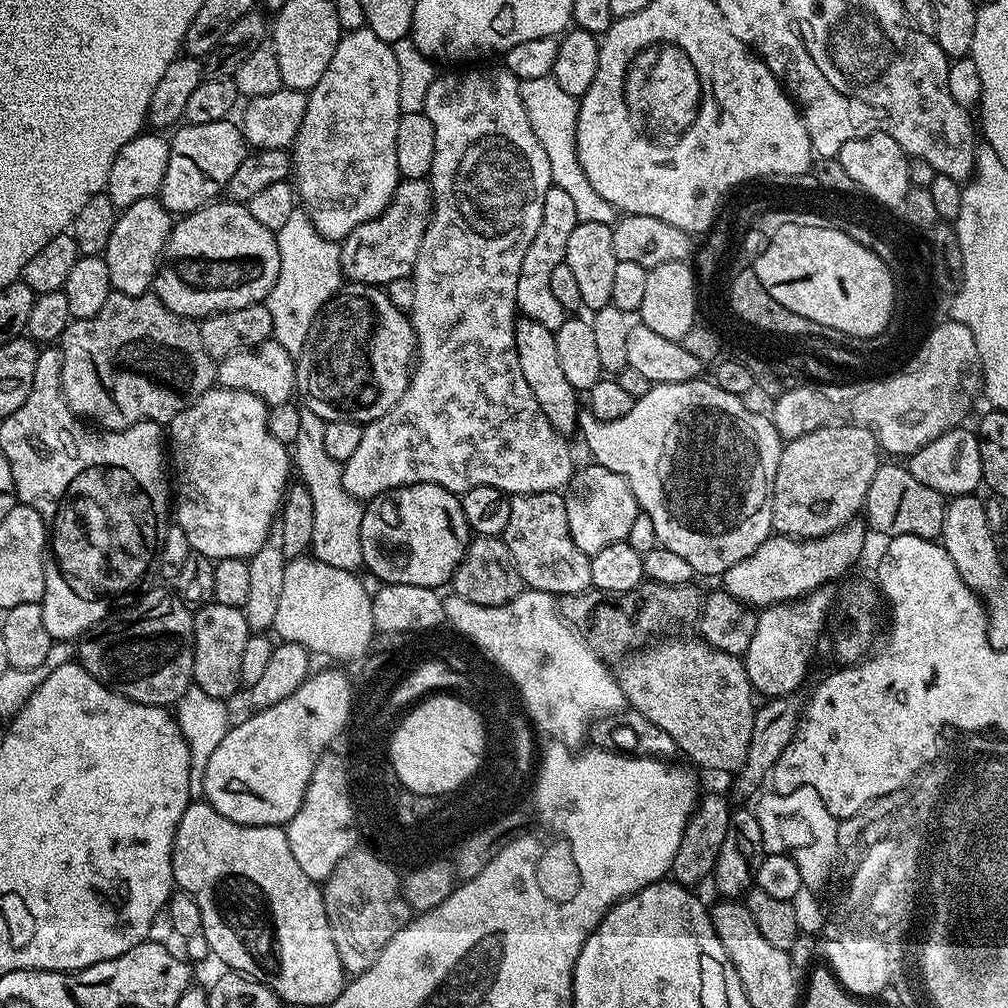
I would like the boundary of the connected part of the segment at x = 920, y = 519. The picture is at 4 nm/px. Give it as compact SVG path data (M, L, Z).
M884 462L870 482L862 512L867 527L871 531L873 528L883 538L917 536L936 540L944 525L945 507L946 497L938 494L938 490L930 490L930 486L922 486L922 482L918 482L918 478L914 478L914 474L910 474L903 463Z

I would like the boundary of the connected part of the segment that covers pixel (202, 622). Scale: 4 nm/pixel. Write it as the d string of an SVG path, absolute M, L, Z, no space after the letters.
M215 602L195 609L194 626L194 674L195 687L206 690L210 698L227 701L242 688L240 671L242 670L242 650L246 646L250 629L241 609L234 606L222 606Z

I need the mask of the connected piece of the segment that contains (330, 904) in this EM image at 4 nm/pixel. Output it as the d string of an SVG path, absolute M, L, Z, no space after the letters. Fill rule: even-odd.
M357 855L344 861L323 894L334 947L338 949L338 958L342 958L345 973L353 977L370 970L394 934L405 928L414 916L406 900L396 896L392 872L388 872L380 860L372 860L372 856Z

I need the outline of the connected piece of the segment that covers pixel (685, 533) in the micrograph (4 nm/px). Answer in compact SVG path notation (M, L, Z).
M701 378L690 382L670 382L669 384L654 384L648 394L634 400L630 414L626 418L618 418L614 422L596 420L590 411L581 411L578 417L579 435L584 435L584 444L593 461L606 470L614 470L614 474L622 474L634 494L639 511L645 512L654 521L654 530L658 534L659 547L666 550L674 550L683 560L690 562L693 573L704 576L723 577L730 566L742 562L742 558L750 558L762 542L766 542L769 536L773 535L772 527L772 495L774 494L774 474L778 474L778 458L782 441L778 430L772 425L771 419L760 412L744 405L745 401L739 396L730 394L720 389L711 379Z

